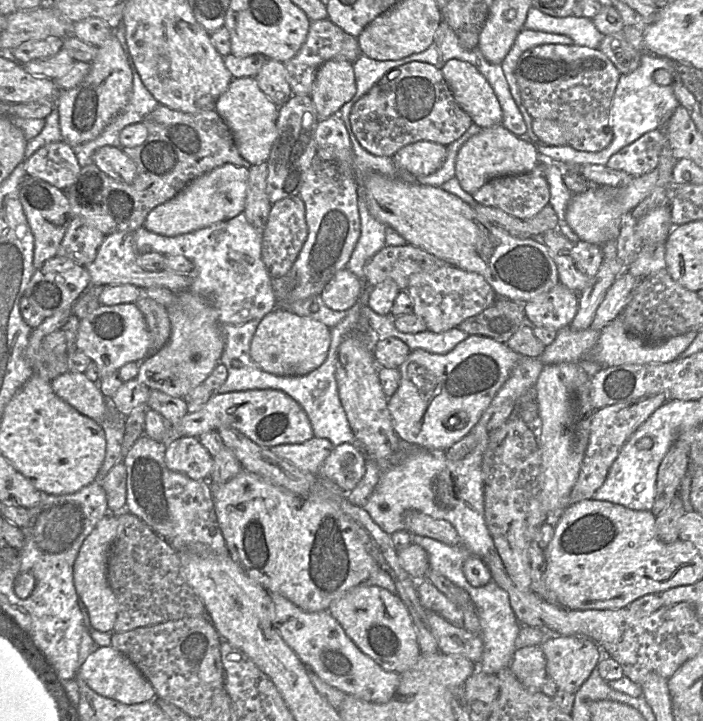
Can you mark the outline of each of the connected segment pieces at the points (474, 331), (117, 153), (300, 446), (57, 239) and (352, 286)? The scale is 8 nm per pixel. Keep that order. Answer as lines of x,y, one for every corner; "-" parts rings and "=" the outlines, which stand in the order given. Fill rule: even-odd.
497,297
490,307
457,327
468,335
482,335
506,343
526,322
523,304
=
100,147
93,154
93,162
102,172
122,183
132,183
137,173
135,163
120,147
=
314,437
303,443
277,445
269,449
300,470
318,476
324,460
333,448
333,444
328,439
=
26,174
20,182
19,198
34,236
33,265
36,270
41,268
47,260
57,255
58,248
73,216
68,198
62,190
29,174
=
345,267
334,274
320,296
328,308
347,311
360,302
365,283

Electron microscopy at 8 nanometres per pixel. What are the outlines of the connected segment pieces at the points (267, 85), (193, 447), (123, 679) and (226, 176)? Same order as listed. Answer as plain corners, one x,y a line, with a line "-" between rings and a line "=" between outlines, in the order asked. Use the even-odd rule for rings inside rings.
267,59
254,77
261,91
278,107
293,95
283,63
=
180,437
165,447
165,463
170,470
194,480
208,480
211,477
213,457
197,437
=
100,646
80,665
77,678
82,679
98,694
124,704
154,701
157,698
152,684
123,653
110,646
=
230,163
216,167
192,180
171,200
151,210
142,227
156,234
174,237
230,220
244,212
248,178
249,170
245,167

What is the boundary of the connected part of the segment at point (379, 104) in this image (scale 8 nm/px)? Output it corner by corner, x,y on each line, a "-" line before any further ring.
409,62
387,72
350,111
352,131
363,149
374,156
393,157
400,149
420,141
448,146
472,126
472,118
455,101
441,69
425,62

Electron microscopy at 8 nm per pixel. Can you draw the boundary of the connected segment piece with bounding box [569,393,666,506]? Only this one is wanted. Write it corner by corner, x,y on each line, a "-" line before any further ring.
658,393
645,395
595,410
590,425
588,446
585,451
578,478
569,495
569,506
582,500
592,499
594,493
606,480
608,471
623,445
636,429
665,401
665,395
663,393

